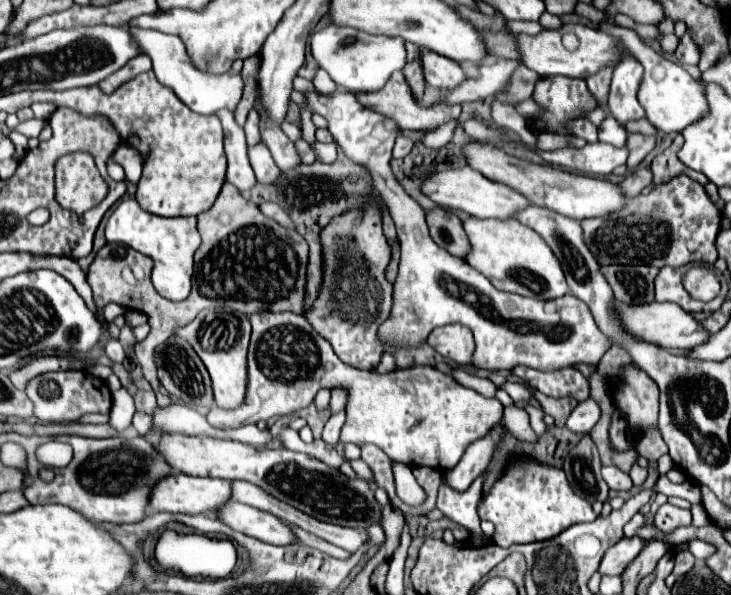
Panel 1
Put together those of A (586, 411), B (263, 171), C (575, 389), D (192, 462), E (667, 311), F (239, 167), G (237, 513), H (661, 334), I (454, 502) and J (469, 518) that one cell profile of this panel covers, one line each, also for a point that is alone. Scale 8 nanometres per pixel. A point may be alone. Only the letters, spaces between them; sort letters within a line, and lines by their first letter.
A
B
C
D
E H
F
G
I J

